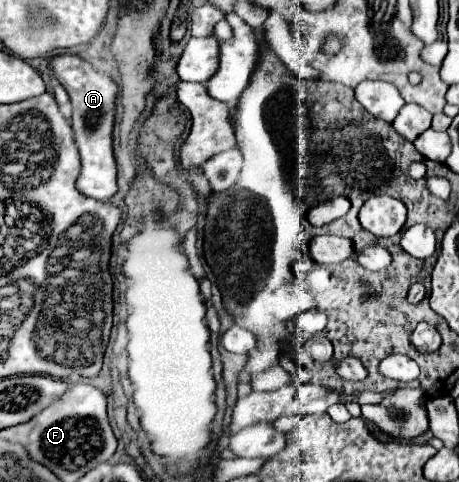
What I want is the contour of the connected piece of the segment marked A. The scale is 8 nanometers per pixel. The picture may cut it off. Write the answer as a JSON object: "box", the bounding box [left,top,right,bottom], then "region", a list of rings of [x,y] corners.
{"box":[51,54,117,202],"region":[[[67,54],[57,56],[51,62],[53,74],[67,90],[73,116],[71,128],[73,138],[81,154],[81,174],[77,178],[77,190],[89,198],[109,202],[117,194],[117,166],[113,158],[113,124],[115,124],[115,98],[117,98],[117,84],[111,76],[97,72],[89,62],[79,56]]]}

